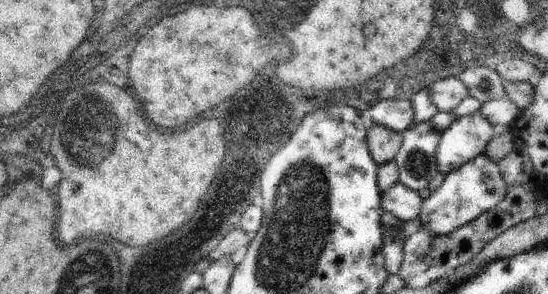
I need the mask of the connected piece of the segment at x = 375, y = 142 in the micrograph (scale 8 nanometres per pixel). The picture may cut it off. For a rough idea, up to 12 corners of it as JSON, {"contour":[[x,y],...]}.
{"contour":[[370,127],[368,151],[380,167],[392,163],[402,147],[402,133]]}

